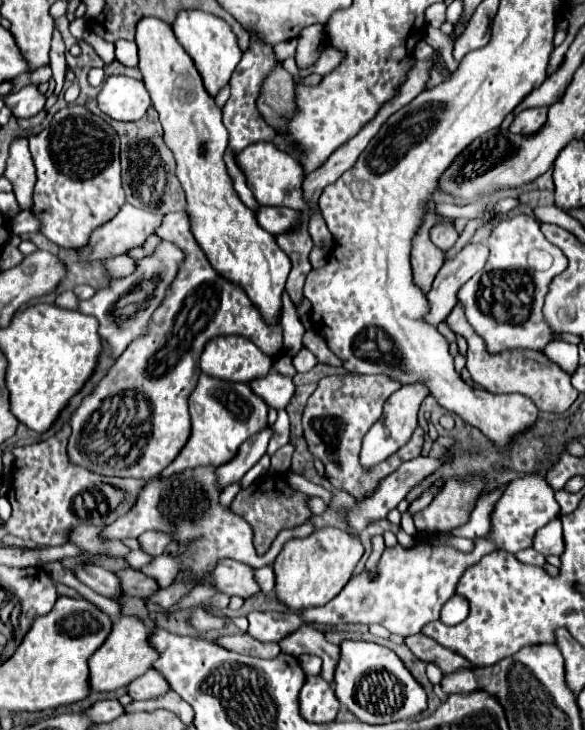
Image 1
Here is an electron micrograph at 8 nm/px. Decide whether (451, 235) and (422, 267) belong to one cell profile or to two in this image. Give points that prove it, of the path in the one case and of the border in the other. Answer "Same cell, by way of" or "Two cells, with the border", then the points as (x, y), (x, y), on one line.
Two cells, with the border (444, 220), (433, 225), (433, 228), (430, 230), (430, 238), (434, 246), (437, 246), (445, 253)

